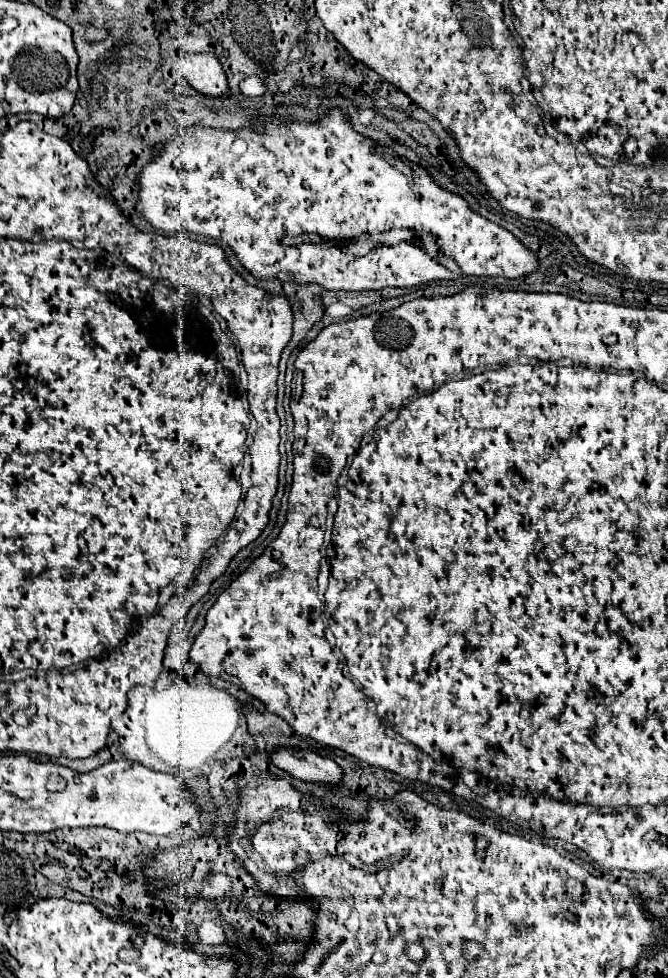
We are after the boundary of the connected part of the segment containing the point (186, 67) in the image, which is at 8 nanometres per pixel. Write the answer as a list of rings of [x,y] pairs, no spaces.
[[[184,55],[182,77],[206,97],[224,97],[228,93],[228,79],[216,55]]]

